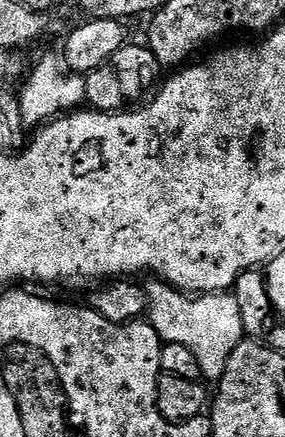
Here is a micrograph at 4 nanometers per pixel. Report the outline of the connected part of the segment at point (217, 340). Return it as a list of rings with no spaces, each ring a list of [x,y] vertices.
[[[166,283],[151,284],[155,285],[146,286],[150,324],[155,326],[164,342],[179,341],[181,347],[189,347],[197,358],[200,374],[208,382],[218,383],[229,363],[229,355],[233,355],[236,344],[245,337],[238,301],[227,291],[192,295]]]

